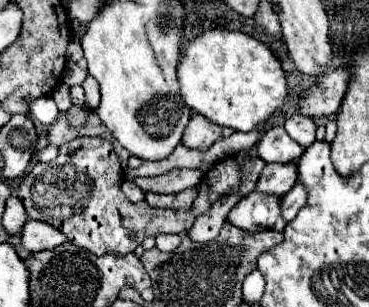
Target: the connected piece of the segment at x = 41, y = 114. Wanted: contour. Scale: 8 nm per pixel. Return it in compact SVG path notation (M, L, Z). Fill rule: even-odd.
M51 95L35 99L31 103L31 111L33 111L33 117L39 123L43 123L43 125L51 125L57 119L57 115L59 115L59 109L57 109L57 105L55 105L55 101L53 101Z

